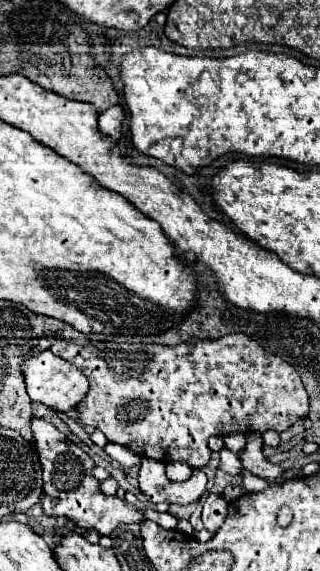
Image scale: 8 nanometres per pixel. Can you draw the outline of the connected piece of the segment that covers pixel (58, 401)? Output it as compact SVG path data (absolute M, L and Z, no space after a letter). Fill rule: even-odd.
M44 350L44 352L28 358L22 364L22 372L24 372L26 390L28 390L30 400L46 404L46 406L50 406L54 410L62 410L62 412L74 410L86 398L88 388L90 388L88 378L76 366L72 366L70 362L54 356L50 350Z

